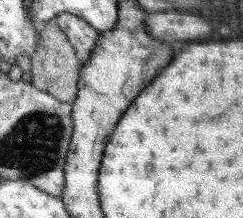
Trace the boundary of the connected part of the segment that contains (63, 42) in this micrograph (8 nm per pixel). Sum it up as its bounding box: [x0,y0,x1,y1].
[31,19,80,103]

